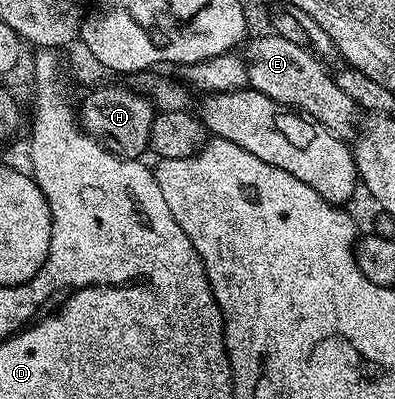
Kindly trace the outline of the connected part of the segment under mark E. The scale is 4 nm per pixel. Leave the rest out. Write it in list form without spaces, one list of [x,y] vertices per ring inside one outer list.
[[[273,32],[266,33],[260,38],[252,37],[246,43],[245,61],[250,89],[269,96],[284,108],[294,108],[298,113],[306,114],[341,139],[350,139],[357,130],[357,107],[345,92],[341,92],[341,88],[337,88],[332,71],[327,71],[323,67],[326,65],[307,46],[293,44],[293,40],[285,40]]]

